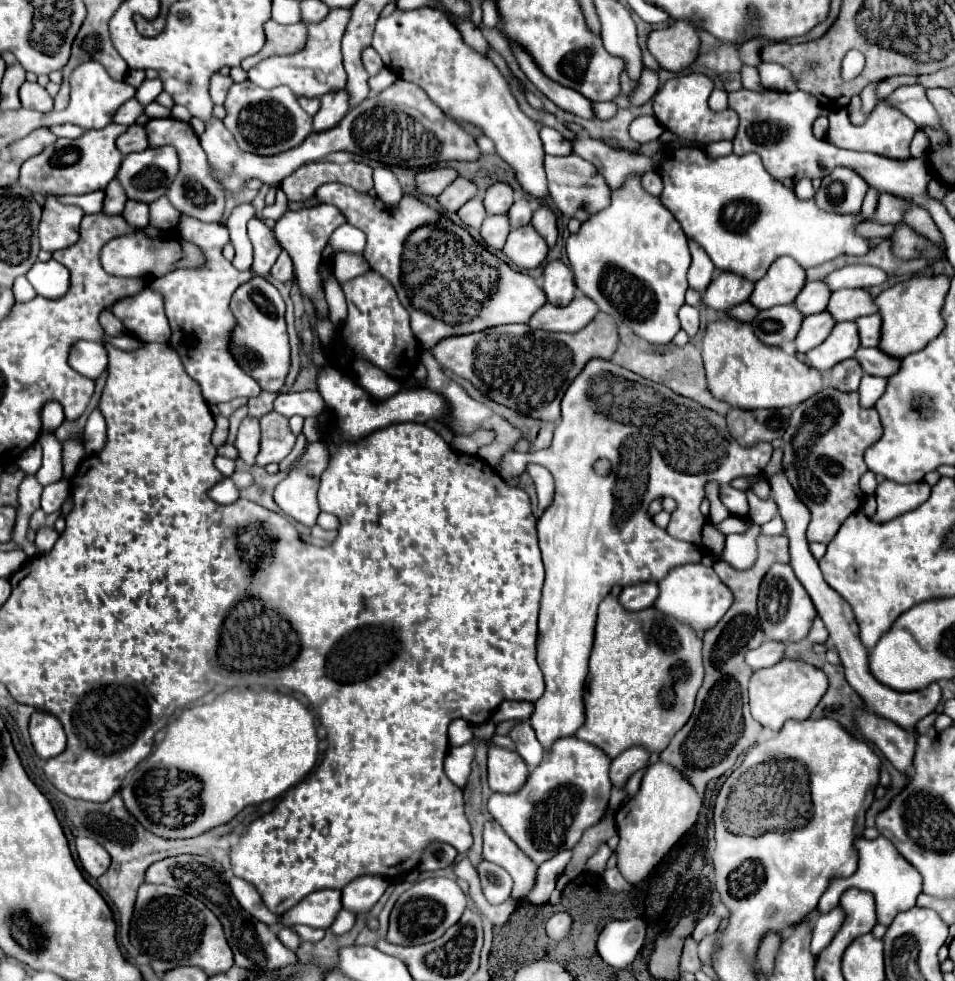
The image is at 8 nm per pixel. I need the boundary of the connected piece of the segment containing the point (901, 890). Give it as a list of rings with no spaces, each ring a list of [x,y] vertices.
[[[883,836],[875,838],[875,840],[867,840],[867,838],[859,838],[855,842],[855,848],[861,856],[859,860],[859,868],[853,876],[849,878],[833,878],[827,892],[821,896],[817,910],[821,914],[833,910],[839,900],[841,894],[849,888],[857,888],[857,890],[865,890],[871,892],[875,896],[875,906],[877,906],[877,922],[883,926],[889,926],[897,912],[907,912],[909,908],[913,908],[917,904],[917,896],[923,892],[921,890],[921,874],[897,852],[897,848],[893,848],[893,844],[889,844],[889,840],[885,840]]]

